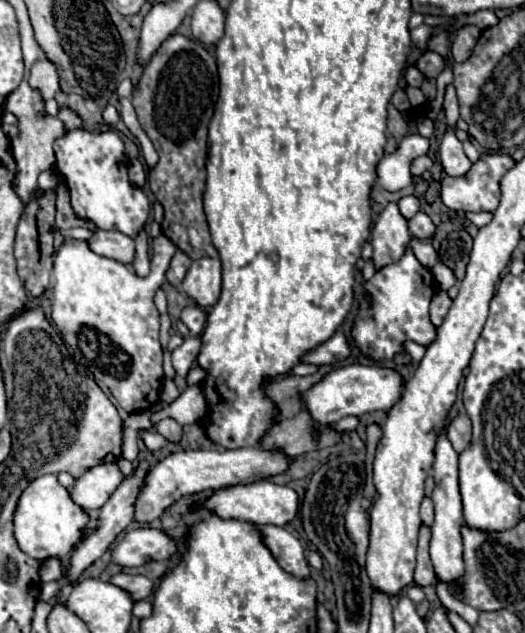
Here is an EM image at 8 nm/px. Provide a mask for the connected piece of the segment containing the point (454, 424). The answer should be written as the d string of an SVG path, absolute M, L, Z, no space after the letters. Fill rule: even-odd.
M457 414L447 424L447 436L457 452L463 452L471 442L471 420L467 414Z

